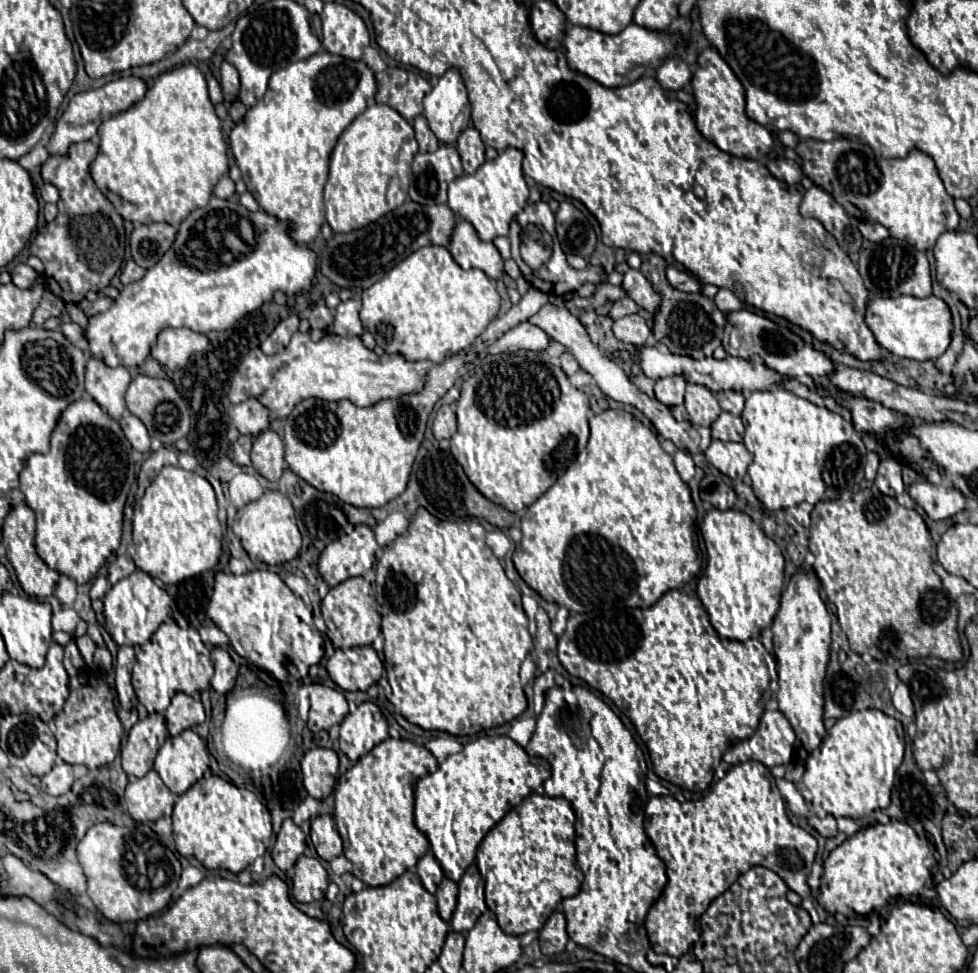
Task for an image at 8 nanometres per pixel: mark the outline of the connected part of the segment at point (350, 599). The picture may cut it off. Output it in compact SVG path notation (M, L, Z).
M351 577L335 587L331 587L331 597L335 599L337 607L337 619L335 625L341 631L341 647L359 647L359 645L371 645L373 639L381 633L381 615L377 613L378 603L369 581L363 577Z

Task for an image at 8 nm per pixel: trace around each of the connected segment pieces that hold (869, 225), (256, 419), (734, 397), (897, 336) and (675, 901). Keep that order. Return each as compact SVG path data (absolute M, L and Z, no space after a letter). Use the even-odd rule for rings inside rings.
M861 221L859 223L859 231L865 239L869 241L883 241L885 237L889 237L889 231L881 225L881 223L875 223L875 221Z
M247 399L243 403L233 405L231 421L243 435L259 435L261 431L269 429L269 411L257 401Z
M719 391L717 401L723 411L729 411L731 415L739 415L743 411L745 397L743 397L743 393L737 393L737 391Z
M901 295L895 299L869 299L867 301L867 311L865 311L865 323L873 331L877 343L891 351L899 359L915 359L915 361L925 361L925 359L937 359L943 355L943 351L951 343L951 313L949 307L945 305L943 299L931 295L925 299L911 297L911 295Z
M747 761L731 767L723 779L719 779L709 793L698 801L680 803L675 797L651 797L645 807L645 831L653 841L657 855L667 867L667 885L659 899L651 905L645 929L655 953L667 953L673 957L685 955L695 941L699 941L699 917L709 903L719 897L741 873L755 865L775 871L787 885L801 897L809 897L811 889L807 877L817 853L817 841L805 829L793 825L783 807L783 799L777 791L775 779L769 769L759 761Z

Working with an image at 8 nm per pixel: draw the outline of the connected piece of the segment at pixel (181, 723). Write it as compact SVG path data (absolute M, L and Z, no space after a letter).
M177 693L171 705L165 711L167 729L171 735L179 735L185 729L191 729L205 721L205 711L199 697L191 697L185 693Z

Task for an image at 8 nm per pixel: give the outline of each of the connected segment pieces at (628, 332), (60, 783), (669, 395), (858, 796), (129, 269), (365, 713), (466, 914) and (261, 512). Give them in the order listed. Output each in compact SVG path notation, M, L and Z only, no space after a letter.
M637 313L617 319L613 323L613 333L623 343L631 343L635 347L641 347L647 341L651 341L651 329L645 323L645 319L641 315L637 315Z
M57 759L53 769L41 777L41 789L49 795L63 795L71 789L73 781L75 781L75 777L71 773L71 765Z
M679 375L657 379L657 383L655 383L655 397L657 397L657 401L661 401L667 407L681 405L683 403L685 385L687 385L685 379L679 377Z
M865 709L837 719L823 743L805 763L805 772L798 787L804 799L808 802L808 797L813 797L811 803L817 813L823 809L833 817L851 819L859 819L875 809L887 807L895 773L905 752L905 742L899 730L904 730L903 725L879 709Z
M127 261L123 271L121 271L121 283L127 285L127 283L133 283L133 281L139 281L143 275L145 275L143 267L139 267L135 261Z
M371 701L361 703L355 713L349 713L341 721L339 745L351 763L369 753L375 745L379 745L387 737L389 737L387 721L381 709Z
M469 865L463 879L459 881L459 897L457 897L457 907L451 917L451 927L453 931L469 931L479 915L487 909L485 897L483 897L485 881L477 869L477 865Z
M265 491L261 499L241 507L235 515L233 533L241 539L241 545L253 563L281 565L295 559L301 549L301 533L295 523L293 505L283 493L277 491Z

